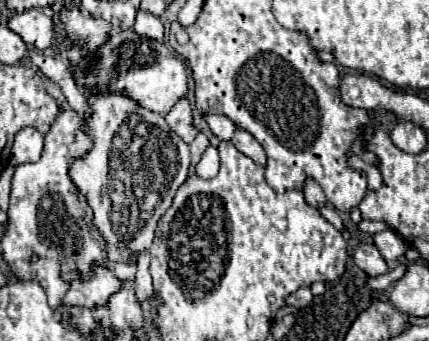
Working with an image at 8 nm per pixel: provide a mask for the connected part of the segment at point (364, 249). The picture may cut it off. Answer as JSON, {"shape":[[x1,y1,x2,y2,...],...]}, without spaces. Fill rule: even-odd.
{"shape":[[358,244,352,252,352,258,354,258,354,264,370,276,380,276,388,272,388,266,374,244]]}

